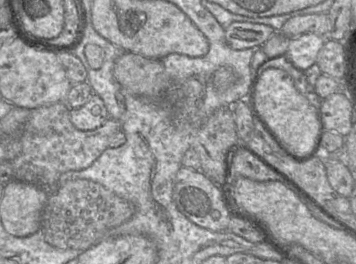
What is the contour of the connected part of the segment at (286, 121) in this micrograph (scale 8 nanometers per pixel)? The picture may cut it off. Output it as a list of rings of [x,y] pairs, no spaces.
[[[278,68],[264,70],[256,77],[249,96],[256,115],[288,154],[309,158],[319,152],[323,131],[319,111],[296,90],[288,73]]]

